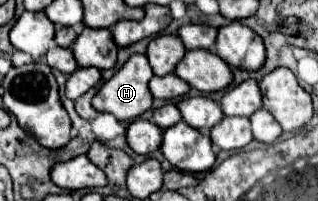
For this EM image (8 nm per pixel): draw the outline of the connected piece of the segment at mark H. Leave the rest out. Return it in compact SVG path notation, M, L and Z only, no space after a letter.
M131 55L127 59L127 63L109 81L105 81L101 85L101 89L93 97L91 105L97 111L105 111L105 113L115 115L119 121L133 121L139 115L143 115L147 109L151 109L153 95L151 95L151 91L147 87L147 83L149 83L151 77L153 77L153 69L149 67L147 57L145 55Z

